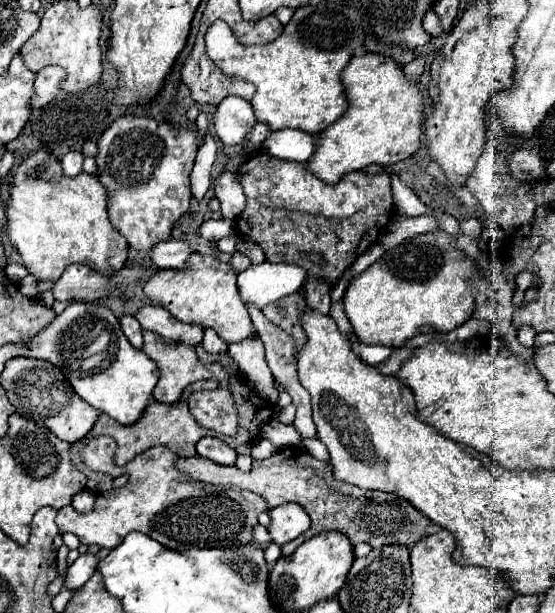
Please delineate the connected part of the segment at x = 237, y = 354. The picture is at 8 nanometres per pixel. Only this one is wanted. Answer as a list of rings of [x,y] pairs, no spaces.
[[[253,338],[243,340],[241,344],[229,344],[229,354],[237,360],[253,390],[271,402],[277,402],[277,388],[273,386],[273,374],[267,366],[263,342],[259,338]]]

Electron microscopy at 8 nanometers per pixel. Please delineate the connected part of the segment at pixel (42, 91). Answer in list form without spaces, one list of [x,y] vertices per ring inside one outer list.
[[[45,66],[37,72],[35,80],[35,96],[31,100],[33,108],[47,106],[59,92],[61,92],[61,80],[65,78],[65,70],[57,66]]]

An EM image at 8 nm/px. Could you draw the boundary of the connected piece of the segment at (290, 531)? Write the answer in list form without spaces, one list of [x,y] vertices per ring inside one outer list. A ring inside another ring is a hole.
[[[281,504],[277,508],[271,508],[269,516],[269,534],[279,546],[299,538],[309,528],[309,516],[299,504]]]

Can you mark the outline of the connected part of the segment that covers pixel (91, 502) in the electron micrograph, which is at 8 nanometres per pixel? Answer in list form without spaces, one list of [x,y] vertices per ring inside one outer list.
[[[81,490],[81,492],[77,492],[77,496],[73,496],[71,506],[73,506],[77,512],[87,514],[87,512],[91,512],[93,506],[95,506],[95,494],[89,492],[89,490]]]

